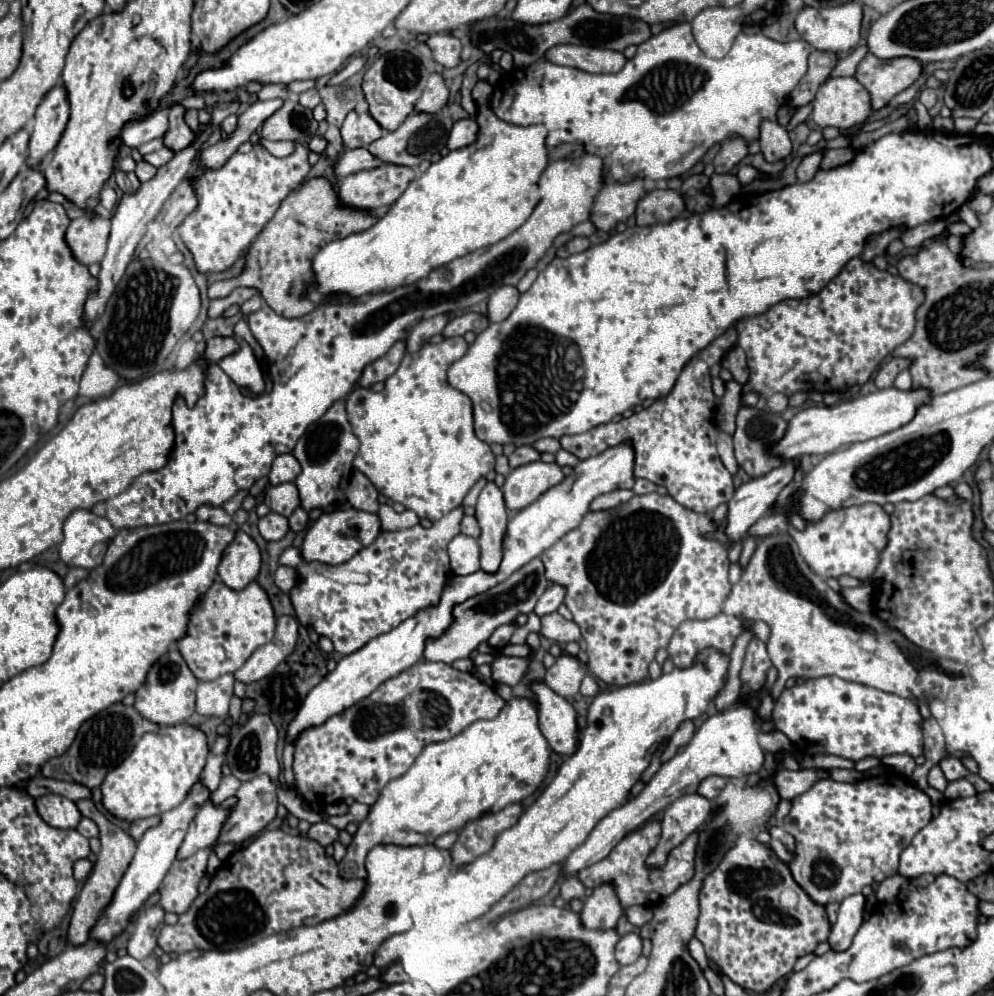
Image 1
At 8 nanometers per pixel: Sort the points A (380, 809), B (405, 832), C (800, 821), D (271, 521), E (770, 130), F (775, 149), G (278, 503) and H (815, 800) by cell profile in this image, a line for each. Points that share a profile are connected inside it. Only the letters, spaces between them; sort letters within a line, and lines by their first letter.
A B
C H
D
E F
G

